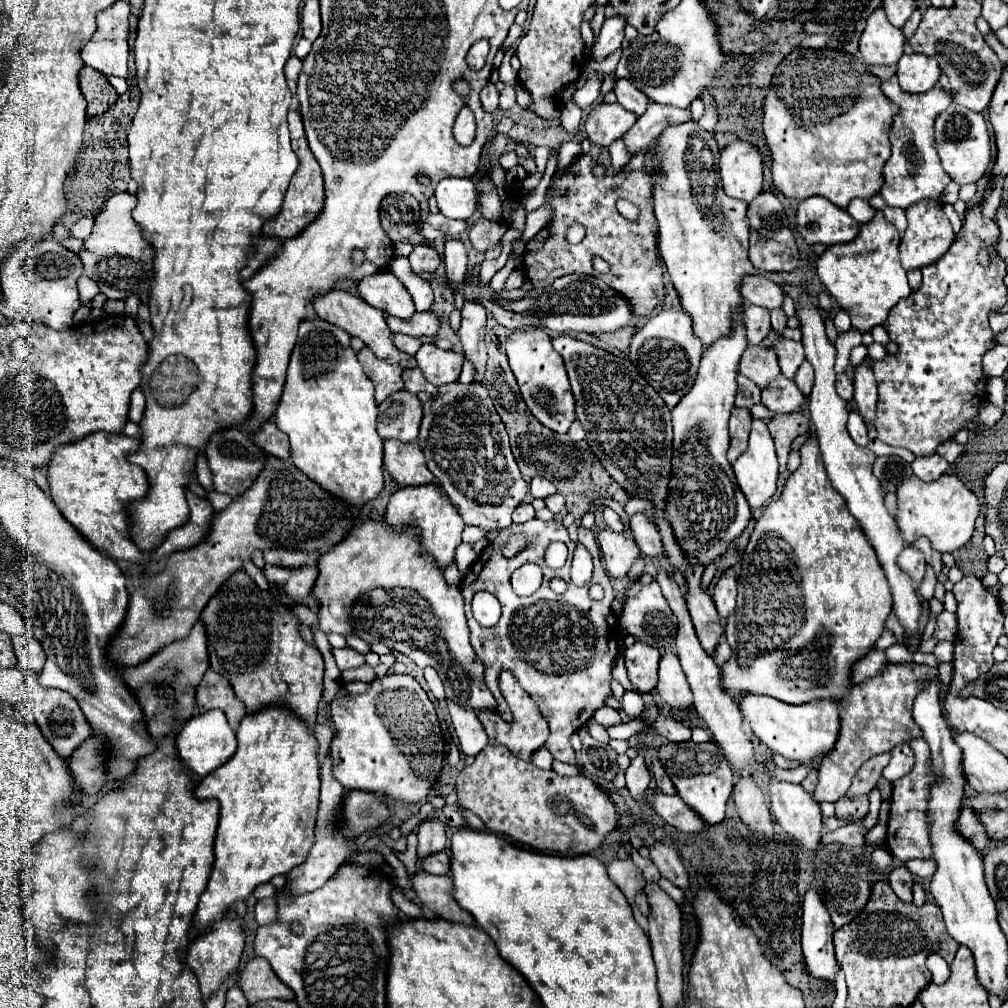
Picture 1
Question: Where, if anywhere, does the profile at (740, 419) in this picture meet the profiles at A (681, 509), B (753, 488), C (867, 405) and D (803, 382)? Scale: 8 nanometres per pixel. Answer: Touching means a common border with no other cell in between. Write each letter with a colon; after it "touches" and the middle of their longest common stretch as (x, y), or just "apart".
A: touches (729, 437)
B: touches (747, 441)
C: apart
D: apart

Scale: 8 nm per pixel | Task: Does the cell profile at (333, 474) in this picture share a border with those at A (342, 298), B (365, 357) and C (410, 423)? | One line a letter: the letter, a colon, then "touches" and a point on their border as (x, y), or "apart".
A: touches (336, 326)
B: touches (368, 378)
C: touches (376, 424)

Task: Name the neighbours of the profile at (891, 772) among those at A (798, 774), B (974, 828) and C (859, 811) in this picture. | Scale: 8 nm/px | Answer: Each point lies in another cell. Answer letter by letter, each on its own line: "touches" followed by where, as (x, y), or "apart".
A: apart
B: apart
C: apart

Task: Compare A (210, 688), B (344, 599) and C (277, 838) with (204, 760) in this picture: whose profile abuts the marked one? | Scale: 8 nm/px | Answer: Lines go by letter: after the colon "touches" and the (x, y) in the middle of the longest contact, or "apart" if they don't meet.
A: touches (224, 714)
B: apart
C: touches (226, 761)

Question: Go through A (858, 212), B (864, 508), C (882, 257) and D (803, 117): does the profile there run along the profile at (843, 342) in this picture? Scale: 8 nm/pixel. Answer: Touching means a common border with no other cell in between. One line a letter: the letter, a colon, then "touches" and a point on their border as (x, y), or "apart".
A: apart
B: touches (835, 359)
C: touches (855, 330)
D: apart

